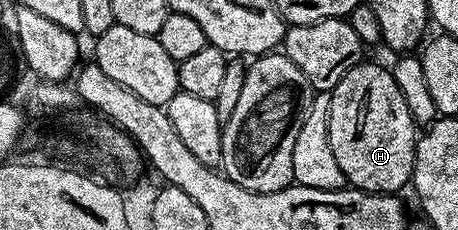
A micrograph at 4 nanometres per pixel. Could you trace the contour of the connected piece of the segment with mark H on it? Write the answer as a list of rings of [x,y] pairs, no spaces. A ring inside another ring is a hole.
[[[362,62],[356,64],[329,93],[329,141],[331,154],[335,154],[335,162],[339,162],[339,170],[343,170],[346,181],[363,192],[379,192],[397,194],[401,187],[408,185],[413,179],[413,163],[416,160],[418,125],[411,118],[411,110],[407,110],[407,102],[403,102],[403,94],[399,94],[399,86],[395,86],[395,78],[388,67],[380,68],[377,64]]]

